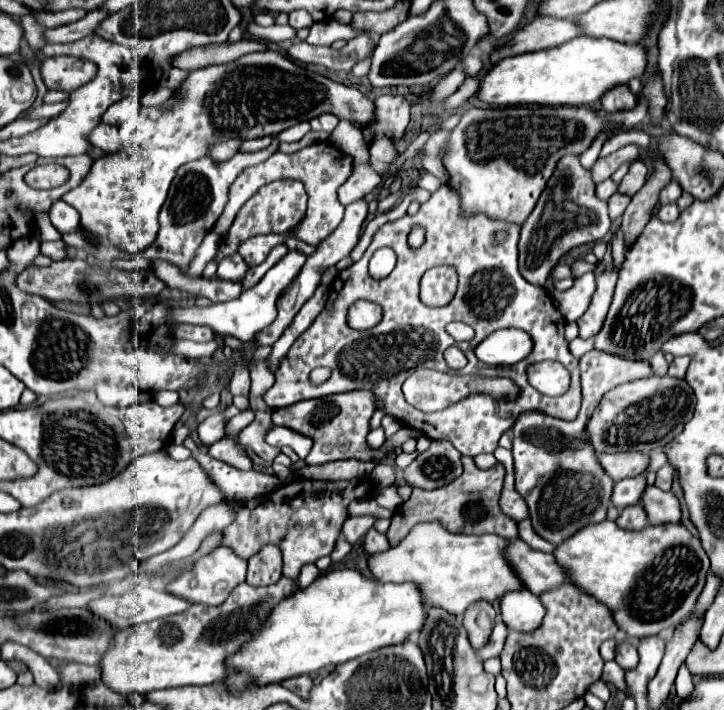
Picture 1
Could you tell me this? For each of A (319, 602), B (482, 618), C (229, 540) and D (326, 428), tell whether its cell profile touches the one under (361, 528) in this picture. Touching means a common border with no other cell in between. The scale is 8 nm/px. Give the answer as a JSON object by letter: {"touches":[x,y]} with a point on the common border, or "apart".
{"A":"apart","B":"apart","C":{"touches":[343,524]},"D":"apart"}

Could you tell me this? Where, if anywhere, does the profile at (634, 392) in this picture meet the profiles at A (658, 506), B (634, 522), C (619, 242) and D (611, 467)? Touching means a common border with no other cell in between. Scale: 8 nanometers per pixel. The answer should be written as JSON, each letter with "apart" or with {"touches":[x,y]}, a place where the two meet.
{"A":"apart","B":"apart","C":"apart","D":{"touches":[623,450]}}

